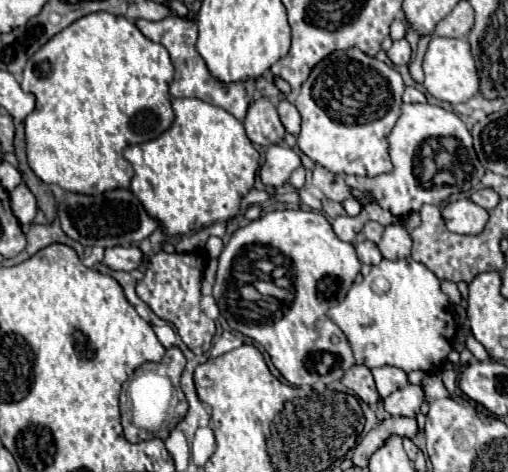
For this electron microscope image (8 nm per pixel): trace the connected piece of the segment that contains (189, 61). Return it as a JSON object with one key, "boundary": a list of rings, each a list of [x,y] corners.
{"boundary":[[[169,16],[163,18],[159,22],[149,22],[149,20],[137,20],[135,26],[143,32],[143,36],[147,36],[153,42],[159,42],[167,48],[171,62],[175,66],[175,76],[173,82],[169,84],[169,94],[173,98],[199,98],[207,104],[219,106],[223,110],[227,110],[229,114],[233,114],[237,120],[243,120],[247,114],[249,104],[255,98],[255,82],[253,80],[245,80],[245,82],[233,82],[233,84],[223,84],[217,82],[209,76],[207,66],[203,62],[203,58],[199,58],[199,52],[195,50],[195,42],[197,42],[197,30],[195,30],[195,22],[189,18],[179,18],[179,16]]]}

